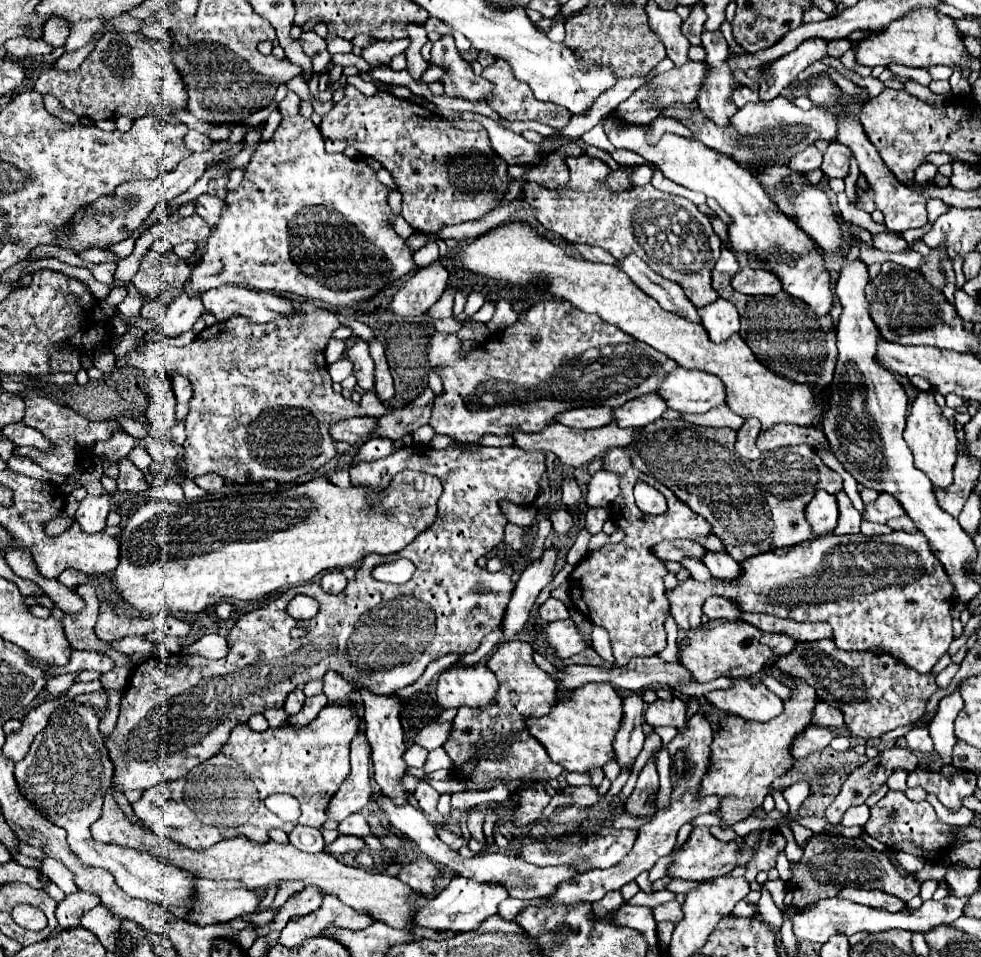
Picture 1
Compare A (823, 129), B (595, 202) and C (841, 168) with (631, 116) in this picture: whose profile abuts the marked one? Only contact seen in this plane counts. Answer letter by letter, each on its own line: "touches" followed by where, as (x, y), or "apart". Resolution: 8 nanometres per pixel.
A: touches (676, 103)
B: apart
C: apart

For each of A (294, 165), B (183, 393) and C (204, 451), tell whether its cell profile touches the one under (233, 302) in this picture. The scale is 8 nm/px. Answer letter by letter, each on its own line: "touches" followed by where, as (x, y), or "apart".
A: touches (231, 285)
B: apart
C: touches (260, 322)

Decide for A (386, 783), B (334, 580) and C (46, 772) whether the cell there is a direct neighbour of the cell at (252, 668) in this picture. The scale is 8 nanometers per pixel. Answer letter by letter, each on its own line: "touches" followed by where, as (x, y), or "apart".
A: touches (374, 692)
B: touches (328, 591)
C: touches (111, 762)

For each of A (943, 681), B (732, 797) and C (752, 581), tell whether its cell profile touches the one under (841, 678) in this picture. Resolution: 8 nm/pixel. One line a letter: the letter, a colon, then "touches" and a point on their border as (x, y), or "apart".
A: touches (936, 682)
B: touches (808, 684)
C: touches (906, 663)

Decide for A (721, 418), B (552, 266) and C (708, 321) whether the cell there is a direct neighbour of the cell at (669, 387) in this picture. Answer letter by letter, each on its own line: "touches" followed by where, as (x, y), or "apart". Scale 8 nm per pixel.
A: touches (704, 412)
B: touches (709, 373)
C: apart

